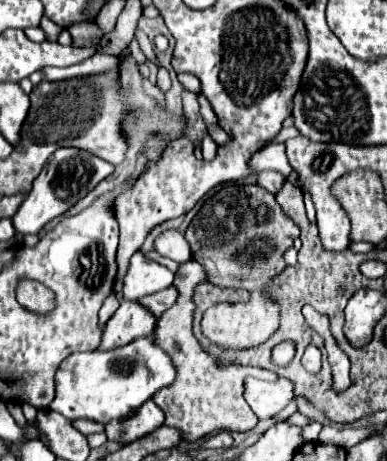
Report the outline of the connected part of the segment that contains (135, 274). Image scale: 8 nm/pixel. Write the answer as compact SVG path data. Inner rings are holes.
M136 252L124 276L124 298L140 300L150 292L172 286L172 280L174 274L164 264L150 260L144 252Z

